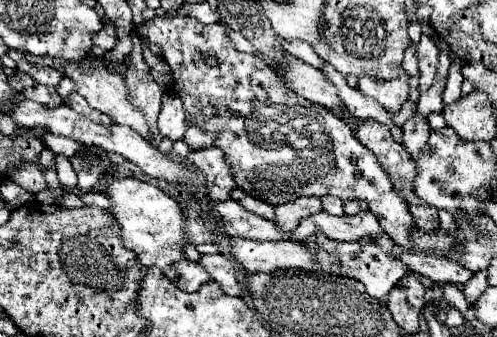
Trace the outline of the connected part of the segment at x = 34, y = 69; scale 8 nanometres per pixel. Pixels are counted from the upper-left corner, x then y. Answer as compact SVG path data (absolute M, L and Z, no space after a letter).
M25 60L17 62L17 70L29 74L37 84L45 84L45 86L57 86L63 78L61 72L57 72L55 68L39 68L39 66L31 66Z

